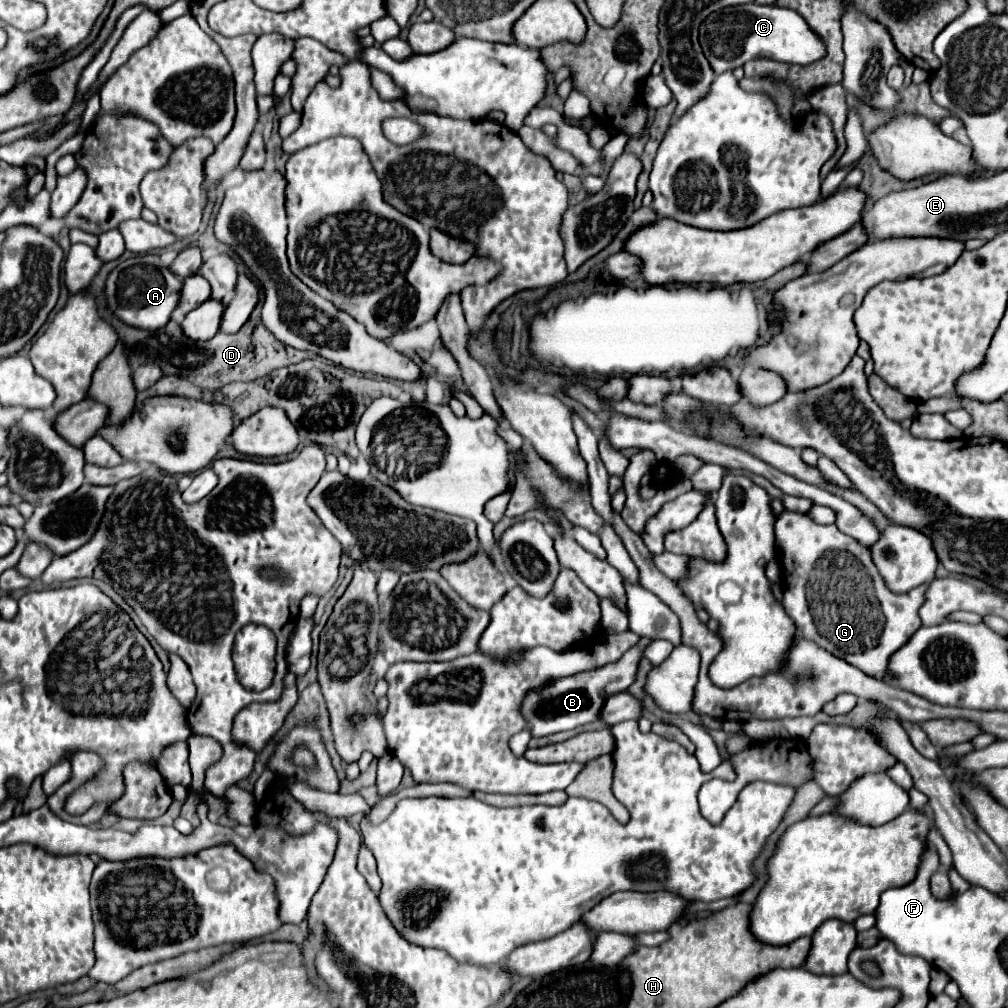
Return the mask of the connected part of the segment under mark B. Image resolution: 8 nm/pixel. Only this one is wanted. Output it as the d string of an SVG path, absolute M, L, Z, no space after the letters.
M642 638L634 648L630 648L620 660L616 660L612 664L606 664L602 668L594 668L594 670L588 670L588 672L564 676L564 678L552 678L540 690L526 692L526 696L520 704L520 714L524 716L532 738L548 736L548 734L562 732L562 730L574 730L582 724L598 720L598 712L600 712L606 696L616 694L616 692L624 692L634 682L638 662L640 662L640 656L642 656L642 648L648 642L650 642L648 638Z

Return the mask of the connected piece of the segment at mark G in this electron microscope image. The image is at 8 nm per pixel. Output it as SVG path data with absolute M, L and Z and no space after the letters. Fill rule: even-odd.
M782 512L776 520L776 544L780 548L780 568L782 568L782 584L784 584L784 608L788 616L794 620L796 628L802 632L806 640L812 640L820 648L830 654L846 660L848 664L860 668L868 676L882 678L888 666L890 654L894 654L900 646L908 642L908 638L920 628L918 608L924 602L924 588L914 588L906 594L888 592L884 580L880 578L876 566L872 564L870 550L860 546L850 536L842 534L834 524L820 526L812 522L806 514ZM814 610L826 610L828 616L814 616Z

